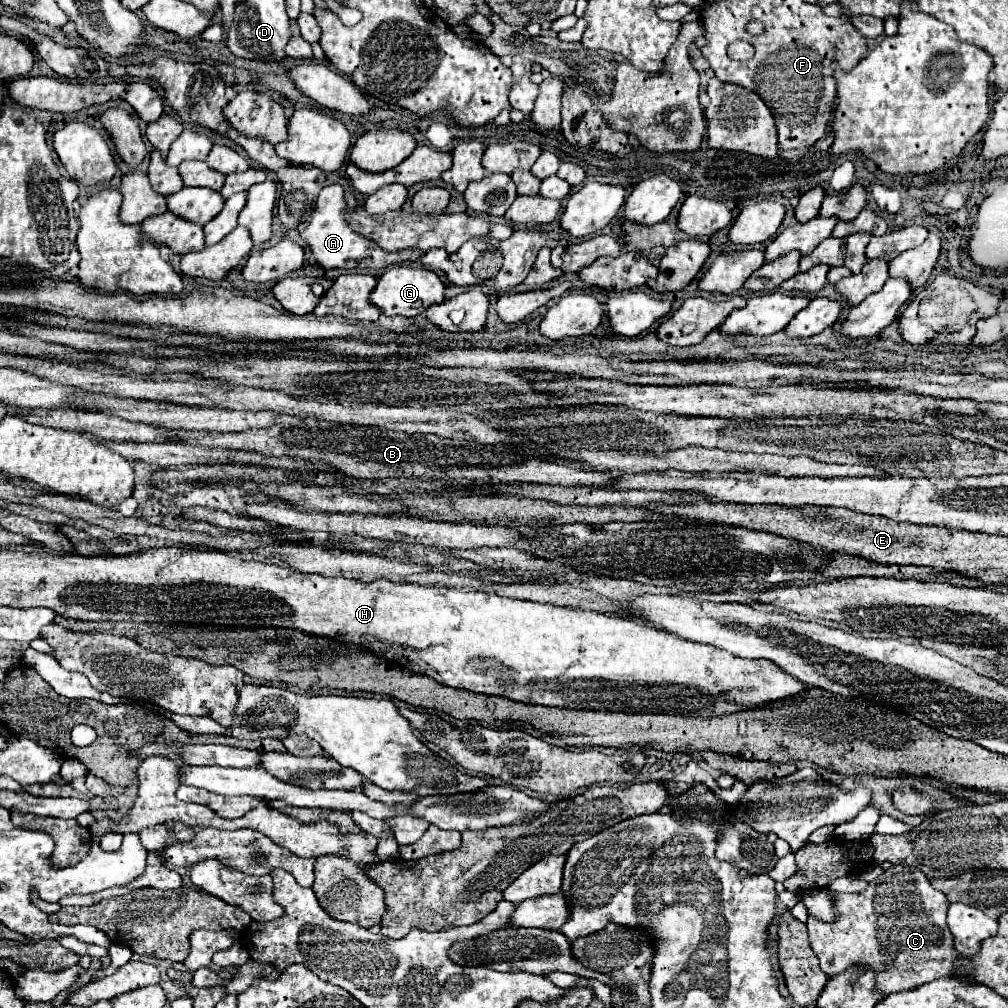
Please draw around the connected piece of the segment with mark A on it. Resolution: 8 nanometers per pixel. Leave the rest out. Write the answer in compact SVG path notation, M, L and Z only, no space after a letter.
M330 184L326 186L316 202L316 210L312 214L312 220L308 226L300 228L300 236L306 240L306 244L312 250L314 260L324 268L324 270L332 270L332 268L342 268L342 270L350 270L350 268L368 268L368 270L382 270L386 266L392 264L402 264L402 262L416 262L424 252L418 248L412 250L402 250L402 252L384 252L376 242L370 242L368 238L356 234L344 220L344 190L338 184Z

